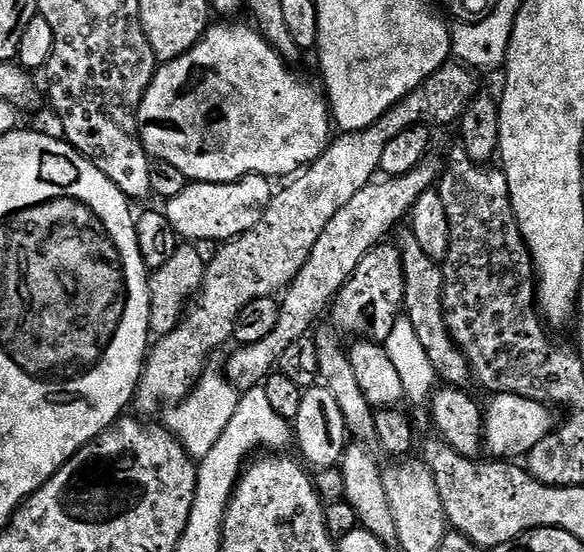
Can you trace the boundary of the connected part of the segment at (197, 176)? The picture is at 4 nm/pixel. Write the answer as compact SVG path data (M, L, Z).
M236 22L220 23L224 24L213 23L202 39L186 54L182 54L177 60L161 63L157 67L156 76L150 82L136 115L136 125L140 131L140 140L144 143L144 149L148 151L149 157L170 162L170 166L178 166L178 170L182 170L182 174L186 174L189 181L202 184L229 184L235 180L241 180L243 176L277 178L276 176L289 175L288 177L291 177L315 162L320 157L320 153L328 149L330 137L334 132L334 124L330 119L330 105L325 93L319 87L316 89L314 85L307 84L302 77L295 76L292 73L295 71L268 45L267 40L255 27L247 28L244 24L232 24Z

